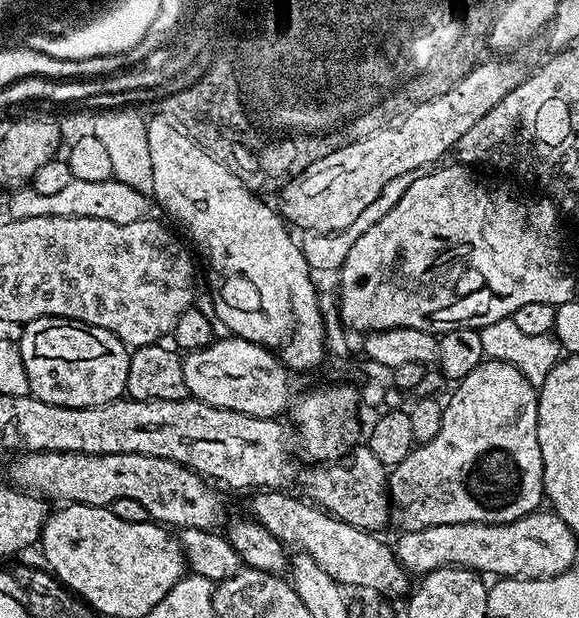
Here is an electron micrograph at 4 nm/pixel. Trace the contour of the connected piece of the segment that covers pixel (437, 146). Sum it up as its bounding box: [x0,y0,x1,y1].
[286,58,528,232]

